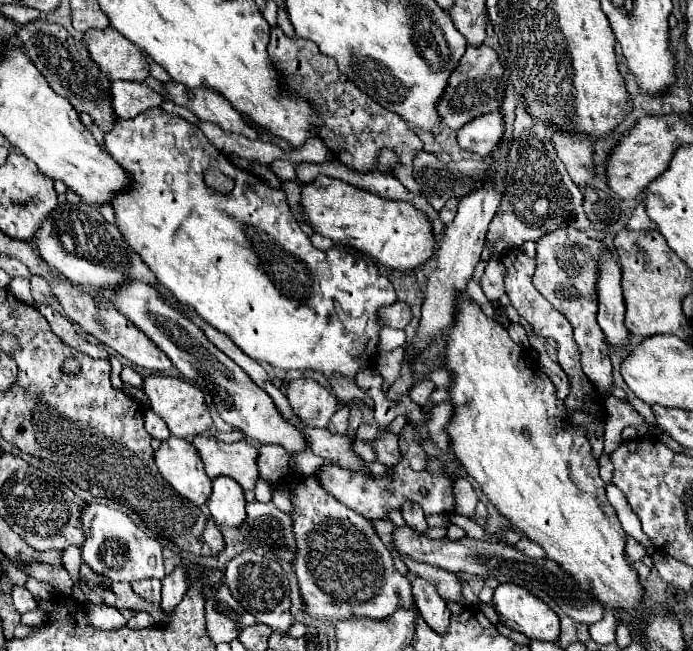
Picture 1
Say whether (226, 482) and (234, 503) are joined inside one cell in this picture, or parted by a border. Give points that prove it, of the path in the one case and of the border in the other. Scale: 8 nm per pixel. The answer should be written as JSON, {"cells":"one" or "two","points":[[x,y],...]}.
{"cells":"one","points":[[233,489]]}

